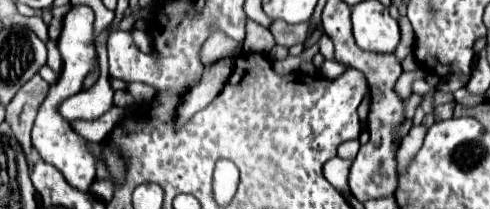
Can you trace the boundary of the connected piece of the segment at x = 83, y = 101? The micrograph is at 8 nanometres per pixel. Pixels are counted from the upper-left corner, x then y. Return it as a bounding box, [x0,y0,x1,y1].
[58,26,114,121]

